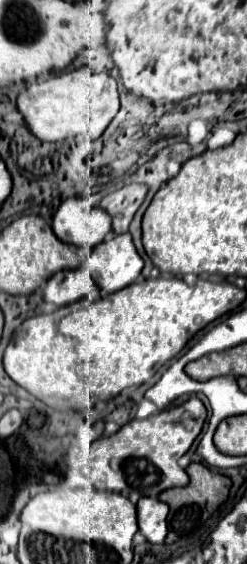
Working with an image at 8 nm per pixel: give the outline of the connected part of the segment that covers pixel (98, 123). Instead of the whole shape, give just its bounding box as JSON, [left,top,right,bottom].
[17,67,119,141]

